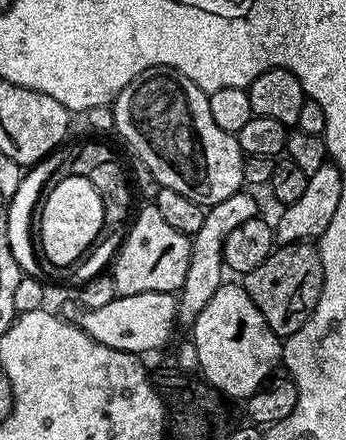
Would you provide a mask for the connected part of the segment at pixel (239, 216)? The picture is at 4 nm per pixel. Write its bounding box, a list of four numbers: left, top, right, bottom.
[178,189,259,324]

